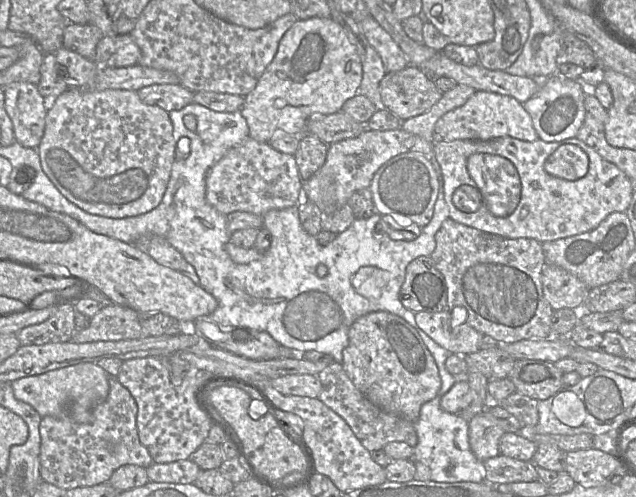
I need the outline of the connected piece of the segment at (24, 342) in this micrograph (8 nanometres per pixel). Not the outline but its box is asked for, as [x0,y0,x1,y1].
[16,301,77,346]

